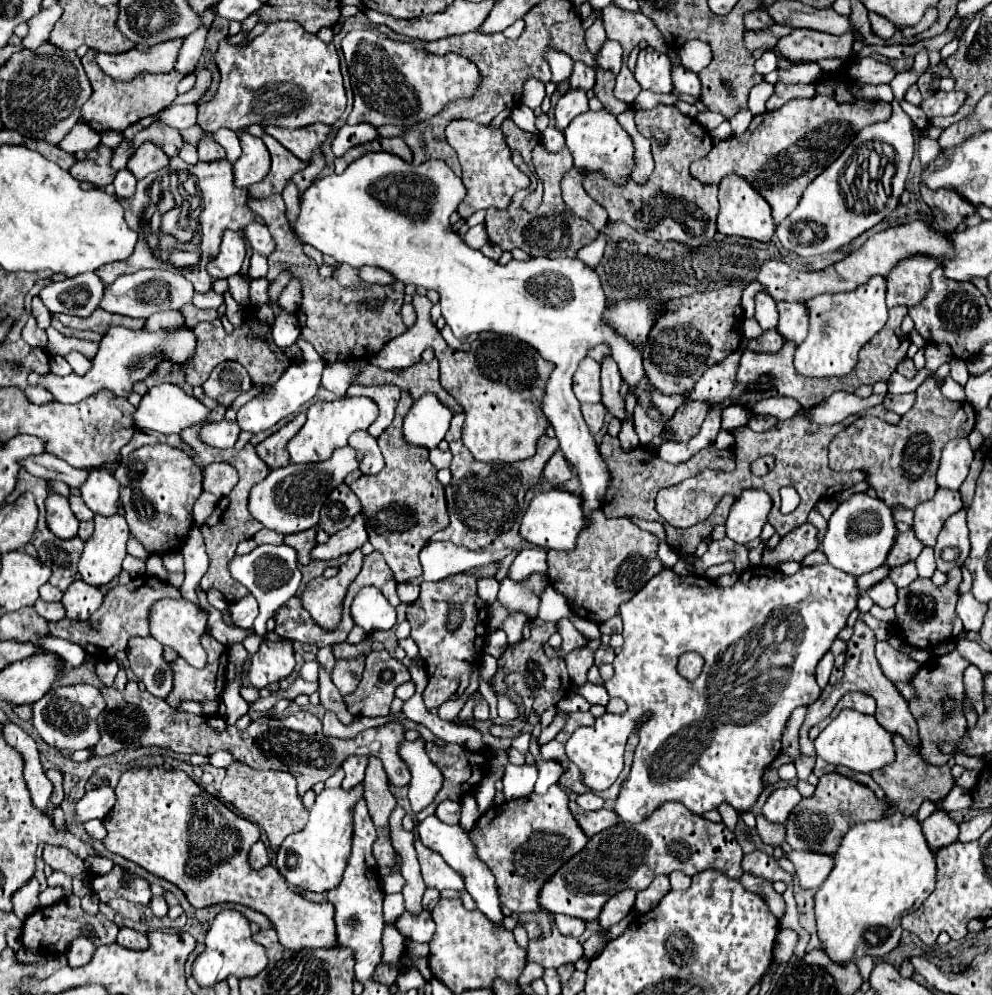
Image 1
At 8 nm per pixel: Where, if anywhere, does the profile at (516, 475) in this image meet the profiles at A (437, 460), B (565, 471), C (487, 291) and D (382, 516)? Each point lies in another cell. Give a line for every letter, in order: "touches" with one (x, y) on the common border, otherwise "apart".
A: touches (451, 458)
B: touches (547, 461)
C: touches (558, 443)
D: touches (446, 512)

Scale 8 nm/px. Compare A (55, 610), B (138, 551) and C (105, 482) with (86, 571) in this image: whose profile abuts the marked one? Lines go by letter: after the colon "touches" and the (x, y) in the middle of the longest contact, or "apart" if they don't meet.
A: apart
B: touches (126, 543)
C: touches (106, 515)

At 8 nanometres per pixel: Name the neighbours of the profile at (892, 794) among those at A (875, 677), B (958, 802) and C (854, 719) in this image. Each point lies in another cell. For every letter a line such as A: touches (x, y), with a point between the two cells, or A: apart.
A: touches (906, 741)
B: touches (947, 793)
C: touches (892, 761)

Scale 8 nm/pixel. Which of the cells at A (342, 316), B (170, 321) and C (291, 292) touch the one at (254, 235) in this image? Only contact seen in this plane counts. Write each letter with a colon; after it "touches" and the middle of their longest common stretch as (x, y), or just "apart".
A: touches (272, 238)
B: apart
C: apart

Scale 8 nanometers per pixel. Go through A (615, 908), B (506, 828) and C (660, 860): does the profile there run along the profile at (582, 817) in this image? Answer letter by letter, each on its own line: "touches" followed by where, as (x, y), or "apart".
A: apart
B: touches (576, 821)
C: touches (603, 830)

